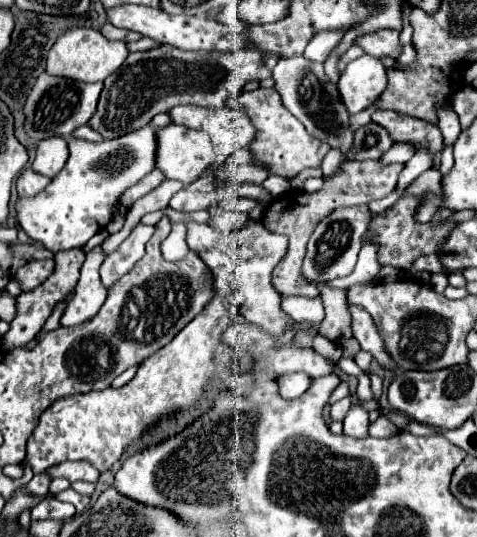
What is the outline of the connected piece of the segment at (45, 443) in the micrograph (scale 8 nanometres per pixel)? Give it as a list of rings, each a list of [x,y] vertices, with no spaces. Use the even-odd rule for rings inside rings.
[[[251,221],[243,231],[235,233],[233,237],[223,239],[217,247],[205,251],[203,261],[213,275],[213,287],[215,287],[215,295],[207,303],[207,307],[191,323],[187,323],[175,335],[175,339],[171,343],[167,343],[163,349],[159,349],[157,353],[147,357],[139,365],[135,377],[125,387],[119,387],[119,389],[109,387],[105,391],[77,393],[77,395],[63,397],[63,399],[55,401],[41,415],[39,425],[27,443],[25,463],[31,465],[33,473],[43,473],[47,467],[63,463],[63,461],[89,461],[99,471],[107,471],[121,457],[125,447],[131,445],[137,437],[141,437],[143,431],[151,423],[169,415],[171,411],[189,409],[191,405],[195,405],[199,395],[203,393],[205,383],[211,379],[211,375],[217,375],[217,369],[223,367],[225,363],[229,363],[237,355],[235,351],[227,351],[227,347],[223,347],[223,343],[221,343],[223,331],[227,331],[227,327],[231,327],[231,323],[237,323],[237,321],[255,323],[255,325],[261,325],[265,331],[271,331],[273,335],[283,335],[287,329],[291,329],[293,321],[283,313],[281,295],[271,285],[271,279],[273,279],[271,273],[277,267],[277,263],[283,259],[285,251],[287,251],[287,237],[267,231],[261,221]]]

